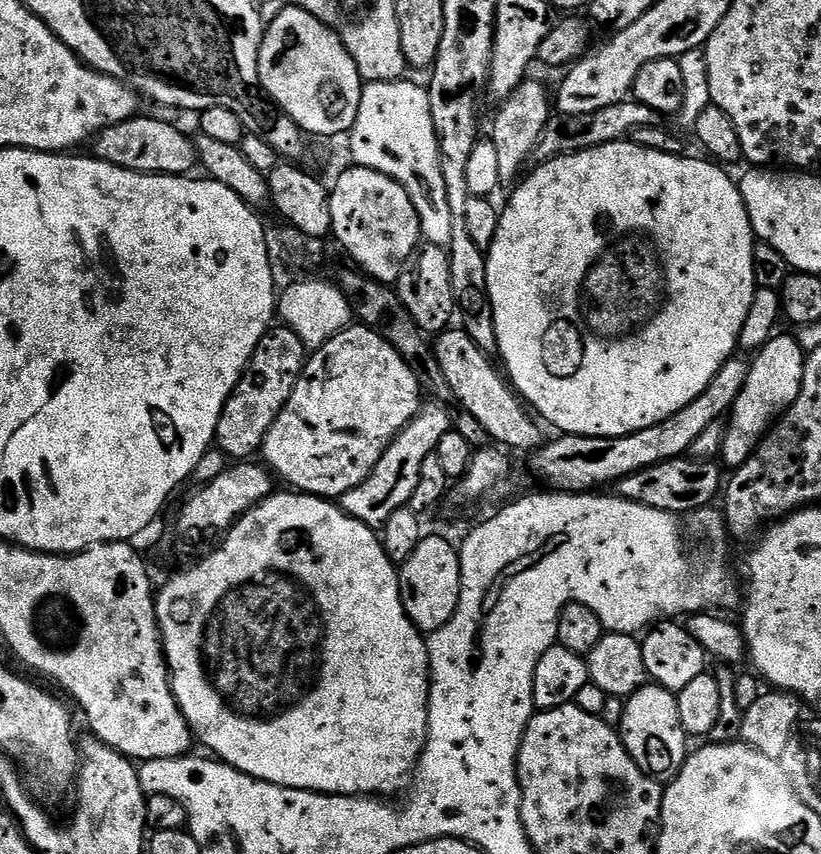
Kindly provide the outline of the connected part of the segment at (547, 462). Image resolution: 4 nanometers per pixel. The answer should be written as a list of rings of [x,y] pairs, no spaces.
[[[733,355],[710,378],[710,386],[690,406],[682,406],[678,414],[658,422],[654,426],[646,426],[646,430],[638,430],[625,436],[569,436],[557,435],[557,440],[545,443],[531,453],[532,472],[540,480],[549,484],[549,489],[559,490],[564,494],[588,494],[600,490],[603,484],[615,485],[617,480],[626,478],[638,470],[646,470],[646,466],[654,466],[658,462],[679,460],[691,453],[694,442],[710,422],[724,420],[729,415],[738,398],[742,394],[742,386],[746,386],[749,361],[743,355]]]

